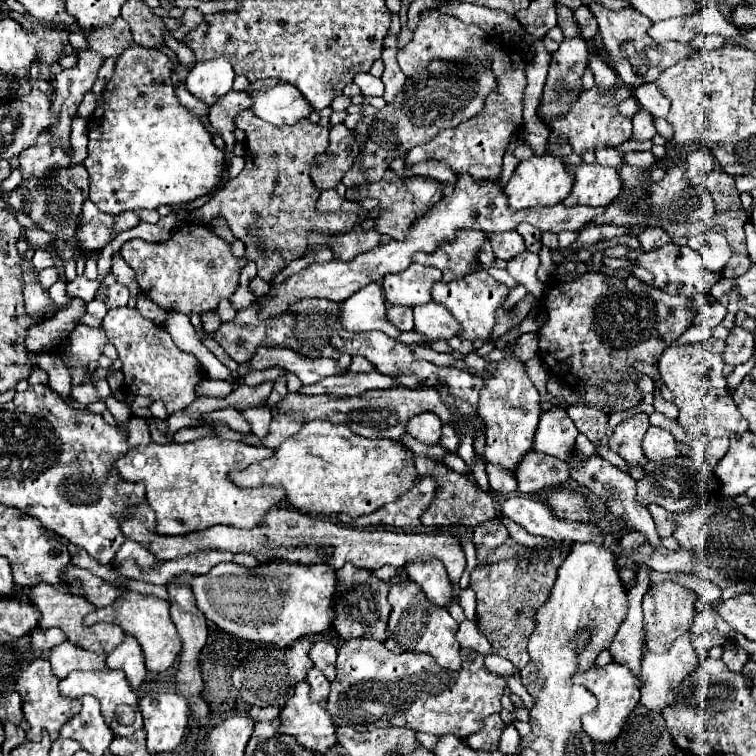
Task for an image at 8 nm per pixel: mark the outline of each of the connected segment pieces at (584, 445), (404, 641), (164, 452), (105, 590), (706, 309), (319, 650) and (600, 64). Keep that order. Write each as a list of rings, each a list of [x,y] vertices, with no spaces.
[[[578,435],[576,437],[576,449],[582,453],[582,457],[586,457],[586,459],[590,459],[592,457],[592,453],[594,453],[594,445],[586,439],[586,435]]]
[[[400,581],[398,585],[390,587],[390,595],[388,601],[392,605],[392,613],[390,613],[390,621],[388,621],[388,639],[384,641],[384,645],[394,651],[394,653],[406,653],[406,651],[414,651],[414,653],[428,653],[436,659],[436,663],[444,669],[460,669],[460,645],[456,641],[456,631],[458,631],[458,623],[450,617],[450,613],[446,609],[440,609],[436,605],[432,605],[426,595],[422,593],[420,585],[416,585],[414,581]]]
[[[202,437],[184,445],[170,441],[166,445],[134,447],[116,461],[116,469],[126,481],[142,481],[146,485],[146,499],[156,513],[156,531],[160,535],[186,535],[218,523],[252,529],[264,523],[264,513],[284,499],[284,489],[268,485],[242,489],[228,475],[234,469],[246,469],[254,461],[268,459],[272,453],[274,449],[262,445]]]
[[[68,565],[66,569],[66,579],[80,579],[82,583],[82,589],[84,589],[84,595],[90,603],[94,603],[96,607],[104,607],[104,605],[110,605],[112,601],[116,601],[116,597],[120,597],[120,593],[126,593],[126,587],[120,585],[118,581],[116,583],[108,583],[104,579],[98,579],[96,575],[92,575],[90,571],[86,569],[80,569],[80,567],[74,567],[74,565]]]
[[[698,295],[694,297],[694,305],[698,307],[698,313],[694,315],[692,325],[708,325],[710,329],[720,325],[724,315],[728,313],[728,309],[724,309],[724,305],[720,305],[720,301],[716,301],[712,295]]]
[[[316,641],[310,649],[310,661],[314,663],[314,667],[318,667],[328,681],[334,681],[336,677],[336,647],[328,641]]]
[[[600,55],[592,57],[590,63],[588,63],[588,67],[592,69],[592,73],[594,73],[596,83],[600,85],[600,89],[612,89],[612,85],[616,85],[618,77],[616,77],[614,69]]]

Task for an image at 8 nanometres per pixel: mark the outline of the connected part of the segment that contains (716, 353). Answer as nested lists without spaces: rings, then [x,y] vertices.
[[[710,337],[694,345],[670,345],[660,357],[660,375],[674,395],[672,403],[680,411],[678,425],[686,429],[690,439],[710,441],[714,437],[740,435],[748,431],[748,421],[736,409],[733,394],[728,392],[730,390],[722,373],[724,348],[725,341]]]

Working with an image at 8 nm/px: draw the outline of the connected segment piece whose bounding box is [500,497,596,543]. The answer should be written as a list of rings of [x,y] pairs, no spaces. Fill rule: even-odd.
[[[508,497],[500,505],[500,513],[522,525],[532,535],[542,535],[554,541],[592,541],[596,537],[596,525],[584,525],[574,521],[556,519],[550,509],[530,497]]]

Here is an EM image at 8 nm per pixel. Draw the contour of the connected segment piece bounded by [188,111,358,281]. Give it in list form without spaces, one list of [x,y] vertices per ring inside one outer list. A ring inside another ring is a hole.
[[[250,111],[236,117],[238,129],[246,131],[246,167],[244,171],[220,187],[204,207],[188,213],[190,222],[208,225],[214,217],[224,217],[234,233],[246,245],[246,259],[258,267],[258,277],[272,281],[290,261],[300,259],[308,247],[308,233],[346,233],[358,221],[354,213],[322,215],[316,211],[320,191],[312,185],[310,167],[316,155],[328,147],[328,129],[308,119],[296,125],[268,125]]]

